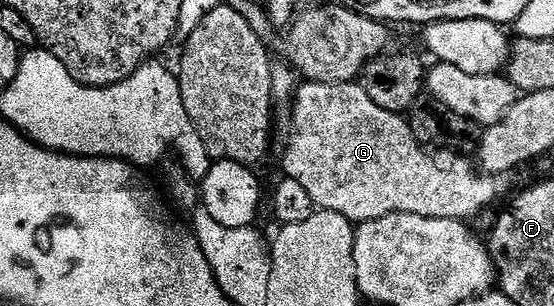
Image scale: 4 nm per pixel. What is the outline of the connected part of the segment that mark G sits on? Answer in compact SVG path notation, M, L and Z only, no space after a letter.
M358 82L303 83L292 101L288 127L290 145L282 156L282 168L286 171L283 173L300 182L321 211L344 214L344 218L351 222L384 218L397 212L466 222L471 219L469 216L484 211L497 196L504 195L510 188L509 175L479 171L473 159L465 160L454 152L446 152L454 150L438 150L442 152L433 156L430 150L419 144L409 123L399 113L380 110Z

